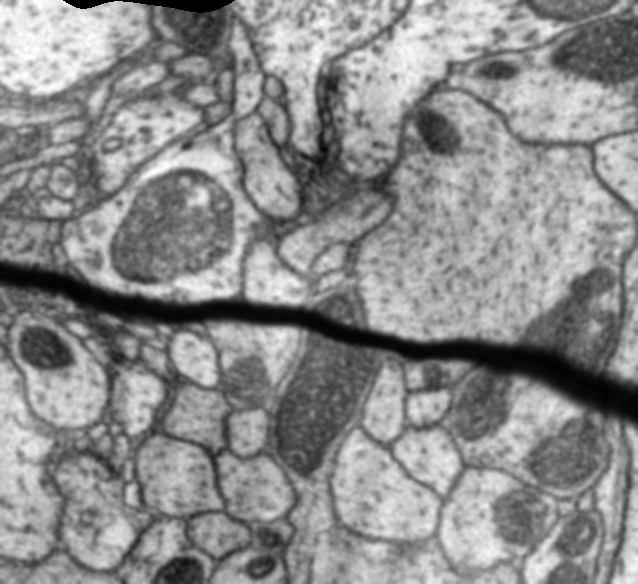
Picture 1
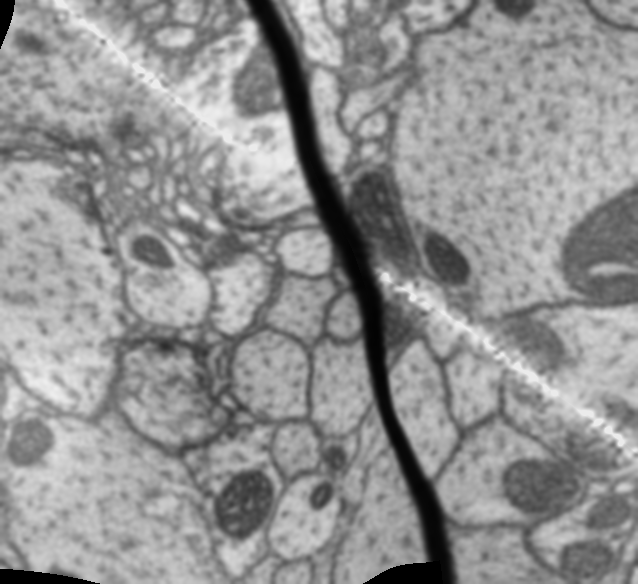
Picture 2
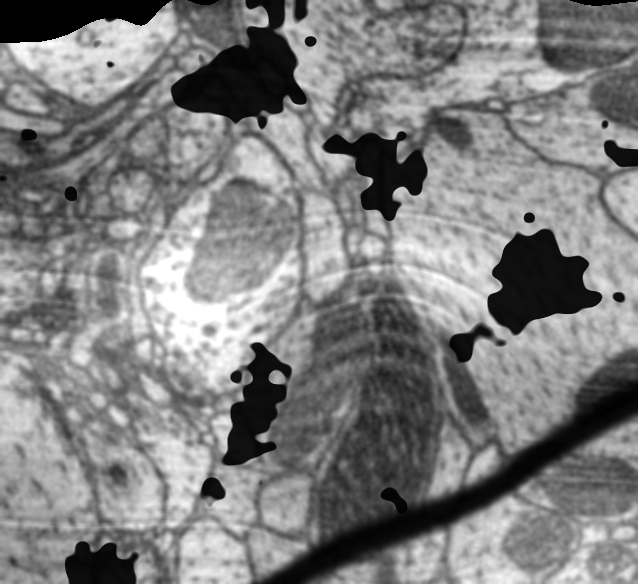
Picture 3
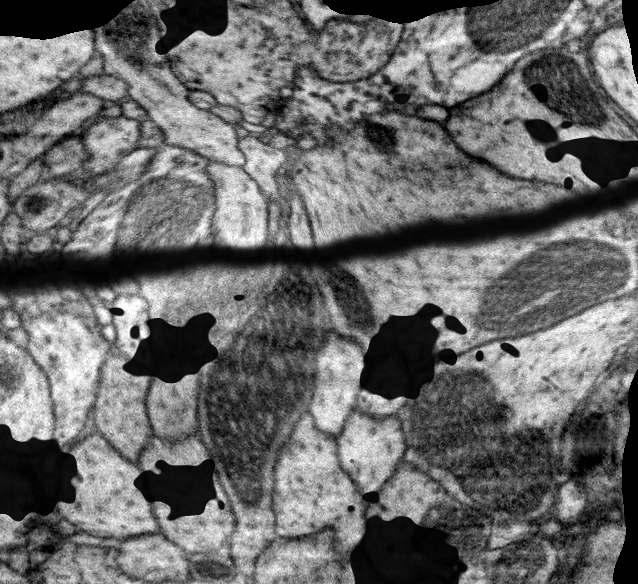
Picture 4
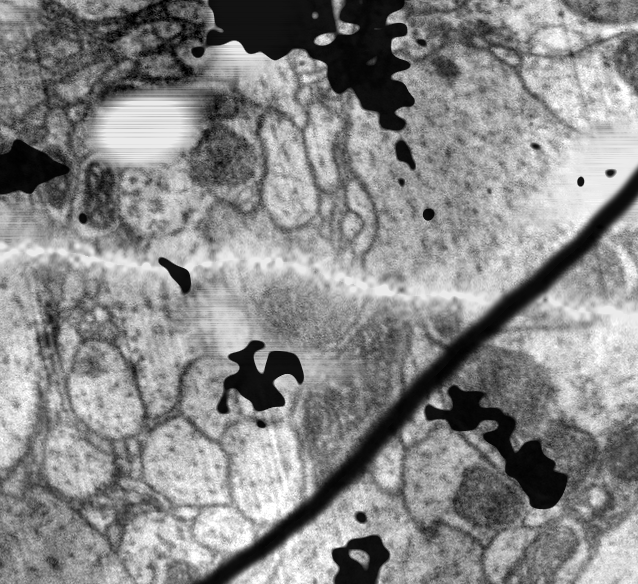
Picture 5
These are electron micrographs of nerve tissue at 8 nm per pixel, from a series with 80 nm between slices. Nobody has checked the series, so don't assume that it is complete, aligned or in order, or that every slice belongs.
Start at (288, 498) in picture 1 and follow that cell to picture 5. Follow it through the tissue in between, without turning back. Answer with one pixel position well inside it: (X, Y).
(267, 469)

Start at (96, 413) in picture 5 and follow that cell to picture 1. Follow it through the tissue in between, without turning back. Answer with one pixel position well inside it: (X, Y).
(66, 382)

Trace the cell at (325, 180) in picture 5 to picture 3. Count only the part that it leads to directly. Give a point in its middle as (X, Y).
(336, 162)

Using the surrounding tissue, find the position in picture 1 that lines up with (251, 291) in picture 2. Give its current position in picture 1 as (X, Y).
(148, 387)

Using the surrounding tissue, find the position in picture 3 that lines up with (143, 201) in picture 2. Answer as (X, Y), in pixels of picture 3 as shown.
(88, 378)

